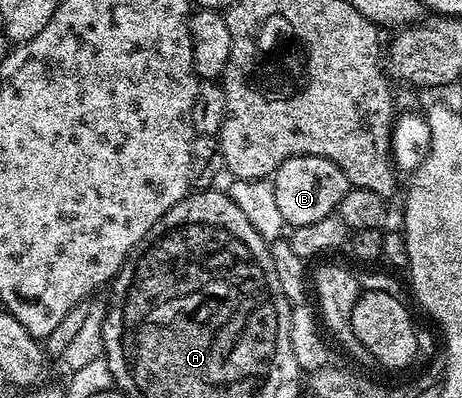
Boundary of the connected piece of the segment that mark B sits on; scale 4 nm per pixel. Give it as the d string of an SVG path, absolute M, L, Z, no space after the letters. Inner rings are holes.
M309 154L288 158L274 173L272 179L280 214L284 214L286 222L293 224L295 228L320 222L320 218L331 215L344 198L344 194L352 187L338 164L333 164L323 156Z

